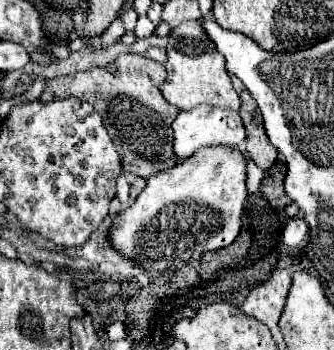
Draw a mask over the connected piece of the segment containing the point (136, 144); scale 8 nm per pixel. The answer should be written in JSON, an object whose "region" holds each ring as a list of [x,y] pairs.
{"region":[[[121,54],[115,60],[115,72],[109,72],[107,68],[95,66],[87,72],[77,72],[71,76],[59,76],[47,82],[45,92],[41,94],[43,102],[51,102],[57,98],[85,98],[103,118],[103,126],[107,128],[109,136],[115,142],[117,152],[121,154],[121,162],[123,162],[123,170],[131,172],[135,176],[141,178],[149,178],[157,172],[163,172],[171,166],[177,164],[175,154],[173,154],[173,130],[171,130],[171,122],[177,118],[179,110],[175,106],[171,106],[159,92],[159,86],[165,82],[165,66],[161,62],[155,62],[147,56],[139,56],[139,54]]]}

